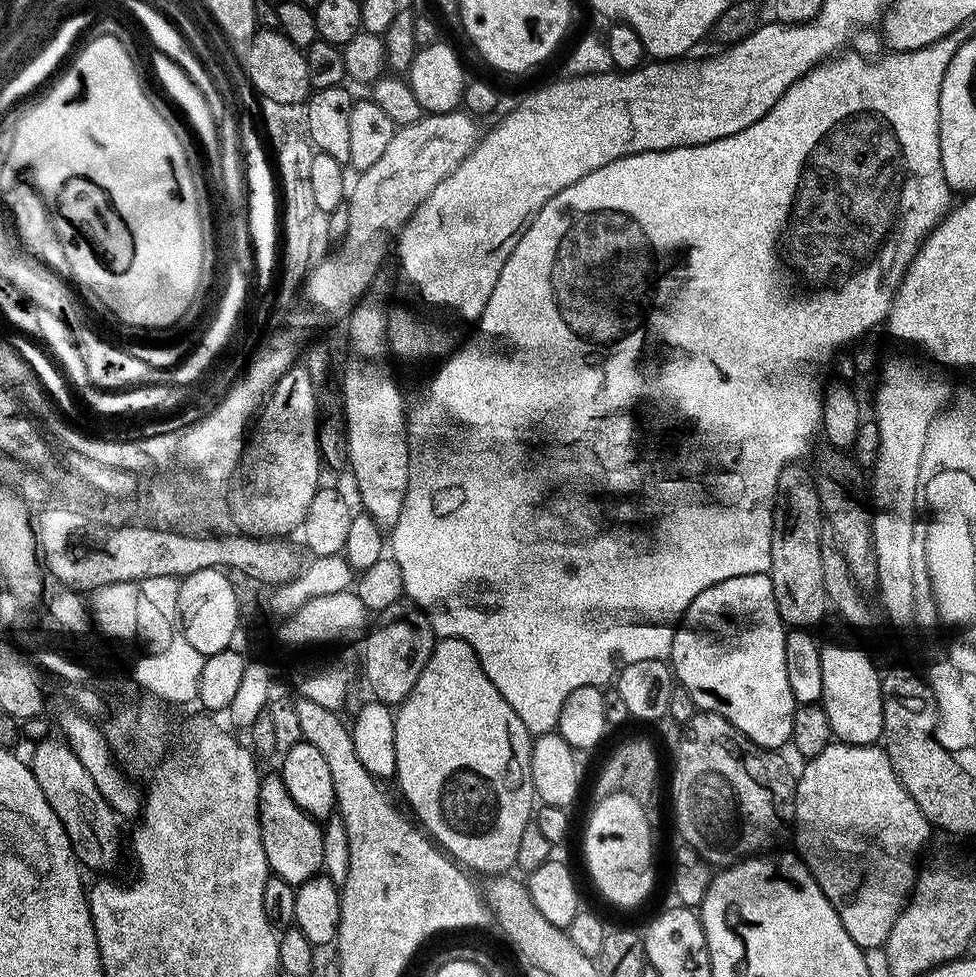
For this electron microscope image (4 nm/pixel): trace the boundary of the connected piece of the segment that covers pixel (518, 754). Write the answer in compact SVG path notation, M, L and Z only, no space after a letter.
M445 636L437 639L436 648L430 654L430 662L426 662L418 682L414 682L414 690L410 690L407 698L395 709L394 715L396 717L394 744L398 750L398 766L394 780L395 783L400 783L401 794L408 799L408 804L412 807L411 815L419 821L423 831L465 869L471 870L473 873L507 873L518 858L518 842L522 838L522 830L526 830L526 826L534 816L534 793L532 791L532 775L530 774L530 754L534 737L522 722L522 718L518 718L518 714L514 714L514 706L510 706L510 702L506 702L506 698L500 693L498 686L494 686L494 682L490 682L490 678L482 670L478 654L465 640L459 640L457 636Z

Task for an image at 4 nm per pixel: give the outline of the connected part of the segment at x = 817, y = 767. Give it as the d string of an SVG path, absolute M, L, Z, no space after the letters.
M833 742L822 750L822 754L811 757L804 769L799 769L796 782L796 822L794 825L794 840L800 847L799 855L802 857L802 863L812 871L812 877L820 884L820 889L828 901L835 906L837 914L842 918L842 926L846 926L846 934L854 938L854 942L860 948L871 950L871 948L883 949L887 940L890 938L890 932L894 928L895 920L899 918L900 913L907 906L909 897L913 894L918 877L918 867L916 868L916 859L920 856L920 851L928 844L928 835L934 832L933 825L929 823L926 814L918 806L902 786L890 758L884 753L883 747L876 744L845 744L843 742Z

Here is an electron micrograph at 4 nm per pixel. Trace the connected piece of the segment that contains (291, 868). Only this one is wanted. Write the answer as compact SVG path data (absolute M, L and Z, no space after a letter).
M265 775L260 781L260 825L262 826L262 846L266 846L268 866L271 875L284 880L287 884L299 886L305 884L310 877L317 875L324 864L324 832L319 828L317 817L306 814L294 798L290 798L290 790L286 790L283 775Z

